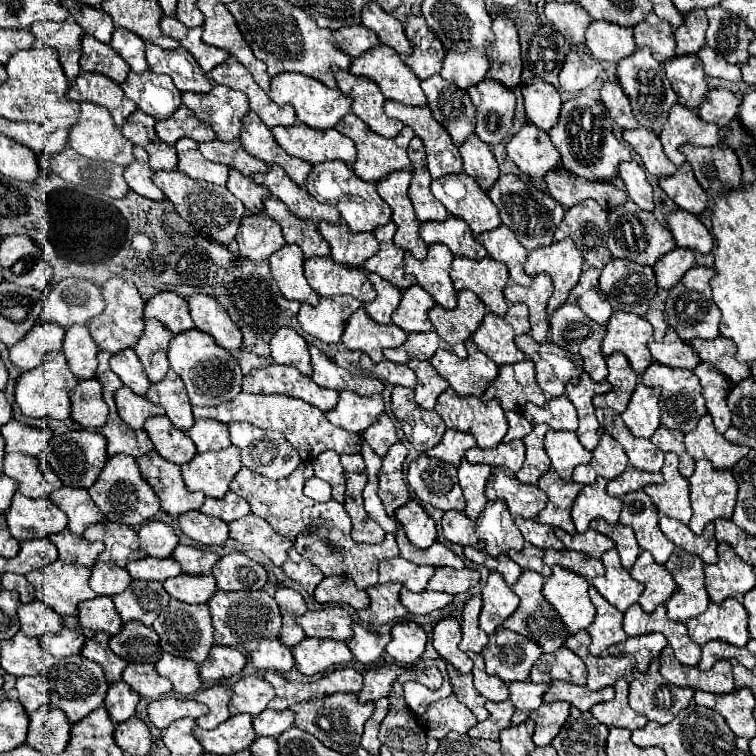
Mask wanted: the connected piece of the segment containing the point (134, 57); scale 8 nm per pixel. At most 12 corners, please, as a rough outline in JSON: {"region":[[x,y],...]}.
{"region":[[116,30],[110,46],[132,72],[148,70],[146,44],[128,30]]}

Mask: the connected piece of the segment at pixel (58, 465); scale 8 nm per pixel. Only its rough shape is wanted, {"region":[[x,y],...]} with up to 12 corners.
{"region":[[54,436],[46,460],[64,486],[88,490],[108,462],[104,436]]}

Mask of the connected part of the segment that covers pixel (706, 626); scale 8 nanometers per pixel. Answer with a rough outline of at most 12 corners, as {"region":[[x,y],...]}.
{"region":[[738,598],[710,602],[686,622],[698,646],[748,642],[748,612]]}

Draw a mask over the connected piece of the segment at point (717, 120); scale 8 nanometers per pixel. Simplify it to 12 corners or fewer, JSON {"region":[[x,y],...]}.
{"region":[[728,88],[708,92],[700,118],[730,128],[742,98]]}

